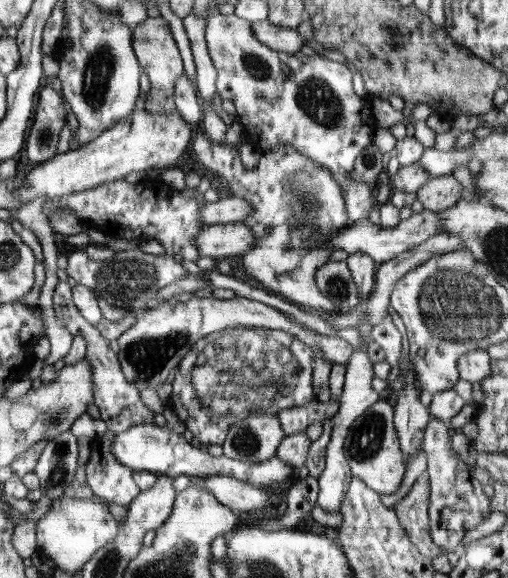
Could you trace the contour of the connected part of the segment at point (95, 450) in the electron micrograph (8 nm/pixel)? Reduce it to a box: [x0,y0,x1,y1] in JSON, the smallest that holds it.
[85,430,141,506]

